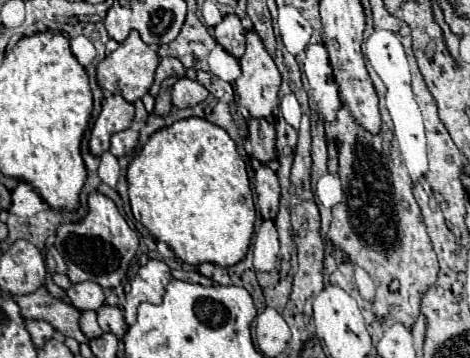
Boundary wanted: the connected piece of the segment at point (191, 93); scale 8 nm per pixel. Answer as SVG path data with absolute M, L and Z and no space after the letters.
M187 77L179 79L175 85L173 85L173 91L171 91L171 97L173 97L173 105L179 107L179 109L185 109L185 107L193 107L197 103L201 103L203 99L207 99L209 91L197 83L197 81L191 81Z

